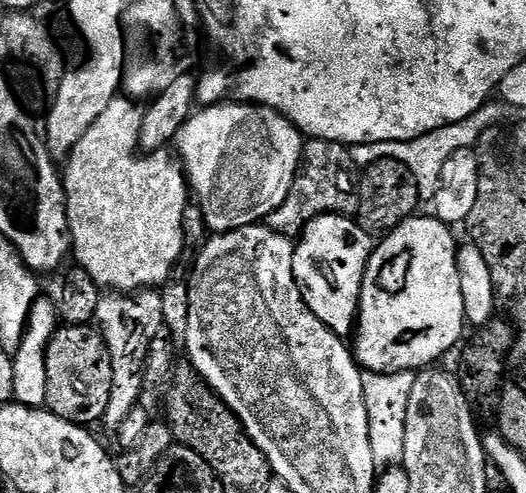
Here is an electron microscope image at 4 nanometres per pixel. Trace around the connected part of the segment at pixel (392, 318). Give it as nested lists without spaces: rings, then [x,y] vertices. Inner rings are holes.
[[[429,216],[407,218],[401,226],[389,230],[373,249],[368,271],[364,274],[358,325],[354,331],[354,357],[361,371],[369,374],[402,374],[431,367],[443,354],[461,345],[466,319],[458,241],[453,227],[441,218]]]

